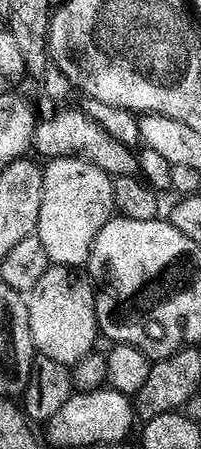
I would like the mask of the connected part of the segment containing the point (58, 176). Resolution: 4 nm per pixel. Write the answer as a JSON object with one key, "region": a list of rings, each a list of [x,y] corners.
{"region":[[[56,157],[50,160],[44,170],[41,236],[52,262],[55,265],[68,267],[83,267],[79,265],[85,264],[86,261],[90,262],[97,235],[101,231],[101,227],[105,227],[105,223],[111,220],[116,205],[117,185],[112,174],[94,165],[92,161],[86,161],[84,157]]]}

